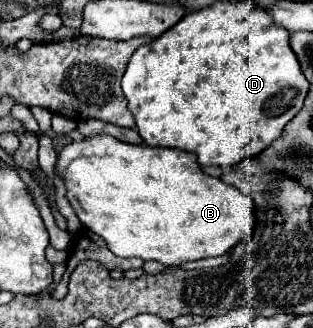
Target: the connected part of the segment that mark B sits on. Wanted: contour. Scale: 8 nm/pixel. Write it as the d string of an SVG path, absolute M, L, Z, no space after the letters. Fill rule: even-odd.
M103 132L65 144L57 154L55 168L65 182L67 200L81 224L101 236L109 250L121 258L157 260L165 266L179 266L187 260L221 256L243 240L253 224L253 200L235 186L205 174L193 152L161 146L151 148L145 144L131 146Z

